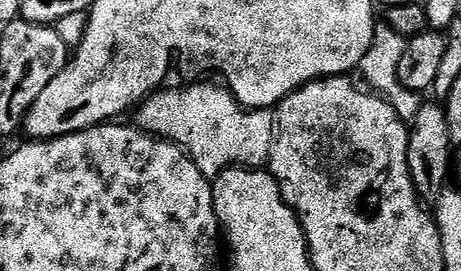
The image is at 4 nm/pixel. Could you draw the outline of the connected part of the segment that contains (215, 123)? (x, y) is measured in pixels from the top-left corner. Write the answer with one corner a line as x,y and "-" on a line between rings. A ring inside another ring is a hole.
192,84
189,88
168,86
161,91
153,92
135,109
135,123
140,131
147,132
150,136
159,136
161,140
171,140
173,144
184,149
192,157
194,166
198,166
198,170
202,170
206,177
215,178
222,170
237,166
263,169
268,163
272,140
276,137
275,115
266,108
243,108
227,87
217,84

